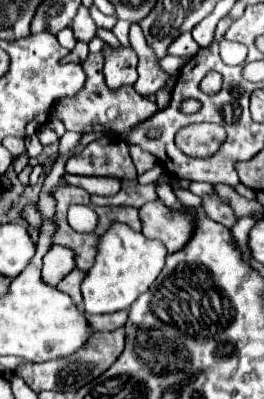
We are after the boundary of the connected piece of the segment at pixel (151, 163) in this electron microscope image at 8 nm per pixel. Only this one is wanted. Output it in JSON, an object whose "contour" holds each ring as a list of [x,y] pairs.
{"contour":[[[129,147],[129,151],[131,151],[131,159],[137,167],[137,175],[141,175],[141,173],[145,173],[157,165],[157,159],[151,153],[141,151],[139,147]]]}

